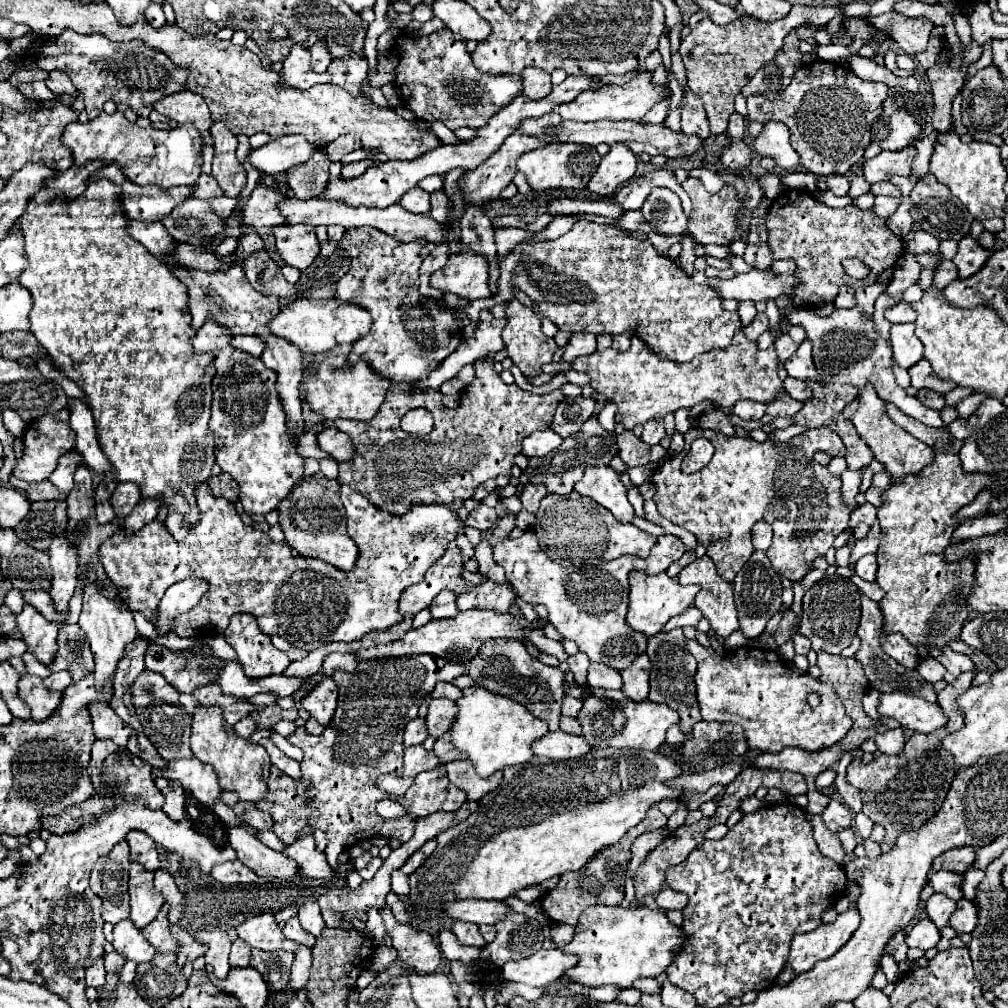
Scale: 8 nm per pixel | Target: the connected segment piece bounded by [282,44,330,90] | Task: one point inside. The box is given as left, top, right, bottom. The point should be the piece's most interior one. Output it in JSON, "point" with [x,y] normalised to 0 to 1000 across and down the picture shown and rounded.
{"point":[295,70]}

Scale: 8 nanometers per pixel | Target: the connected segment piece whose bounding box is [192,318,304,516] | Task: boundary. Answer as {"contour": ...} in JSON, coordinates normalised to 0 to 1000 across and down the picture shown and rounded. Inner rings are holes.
{"contour":[[[206,315],[190,335],[194,349],[212,351],[210,363],[214,365],[214,373],[210,377],[212,395],[210,395],[208,425],[214,437],[214,460],[218,460],[218,464],[238,480],[238,498],[244,510],[248,512],[266,510],[278,500],[278,496],[282,496],[282,492],[286,492],[290,482],[302,472],[302,454],[296,452],[294,440],[286,431],[284,409],[274,389],[274,369],[266,367],[258,355],[252,355],[250,351],[230,345],[228,337],[230,337],[230,329],[220,321],[216,321],[212,315]]]}

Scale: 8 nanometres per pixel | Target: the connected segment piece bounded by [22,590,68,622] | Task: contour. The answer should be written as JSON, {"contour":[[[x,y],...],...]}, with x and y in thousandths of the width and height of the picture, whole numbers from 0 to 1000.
{"contour":[[[38,585],[38,587],[22,587],[22,589],[24,589],[24,597],[36,601],[36,605],[40,605],[48,615],[63,617],[67,613],[67,607],[56,607],[54,597],[52,597],[52,593],[50,593],[48,587]]]}

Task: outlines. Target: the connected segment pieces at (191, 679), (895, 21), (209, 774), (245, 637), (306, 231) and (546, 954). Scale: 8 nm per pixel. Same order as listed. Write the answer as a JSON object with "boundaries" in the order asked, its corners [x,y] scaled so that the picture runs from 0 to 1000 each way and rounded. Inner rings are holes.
{"boundaries":[[[[198,633],[187,645],[169,647],[163,641],[149,639],[145,645],[145,663],[165,671],[177,687],[192,687],[198,681],[214,679],[224,655],[210,651],[208,641],[200,639]]],[[[881,12],[873,16],[859,16],[861,24],[883,36],[893,48],[907,58],[909,52],[917,50],[927,24],[921,18],[901,18],[891,12]]],[[[196,752],[171,754],[167,756],[167,762],[153,764],[153,768],[179,776],[202,800],[212,800],[214,796],[218,796],[220,782],[216,778],[214,766],[208,758],[202,758]]],[[[232,609],[222,625],[222,633],[234,645],[246,673],[278,669],[288,661],[288,653],[272,643],[268,631],[258,627],[254,613],[248,609]]],[[[304,222],[278,224],[272,226],[272,234],[274,246],[282,256],[282,260],[296,268],[304,268],[317,252],[317,240],[310,224]]],[[[536,942],[520,952],[500,956],[498,966],[502,972],[508,972],[508,974],[542,978],[556,972],[560,964],[569,960],[571,956],[573,956],[573,950],[569,946],[562,946],[560,942]]]]}

